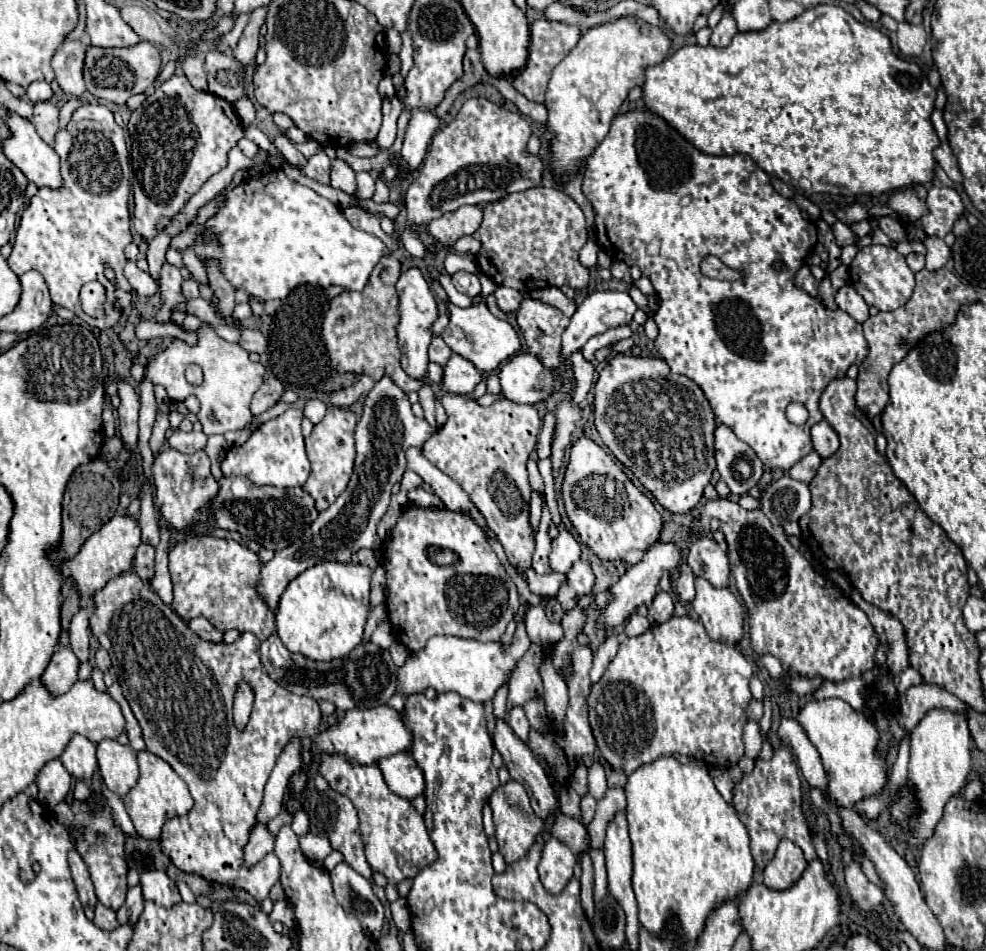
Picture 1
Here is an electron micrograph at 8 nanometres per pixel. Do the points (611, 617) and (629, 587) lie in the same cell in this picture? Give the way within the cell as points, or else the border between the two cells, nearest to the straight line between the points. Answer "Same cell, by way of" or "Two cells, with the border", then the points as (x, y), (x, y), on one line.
Same cell, by way of (622, 602)

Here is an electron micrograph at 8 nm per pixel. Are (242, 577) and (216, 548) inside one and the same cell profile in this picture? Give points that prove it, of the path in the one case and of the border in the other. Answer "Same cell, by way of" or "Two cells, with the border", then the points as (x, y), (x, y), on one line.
Same cell, by way of (246, 574), (238, 565)

